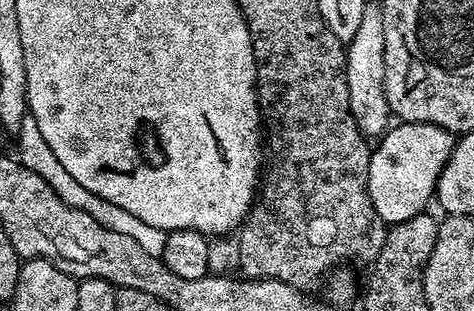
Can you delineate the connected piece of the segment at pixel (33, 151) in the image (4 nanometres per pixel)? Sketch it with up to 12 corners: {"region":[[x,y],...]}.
{"region":[[28,116],[17,131],[19,165],[67,206],[163,257],[168,231],[93,196],[65,172]]}

